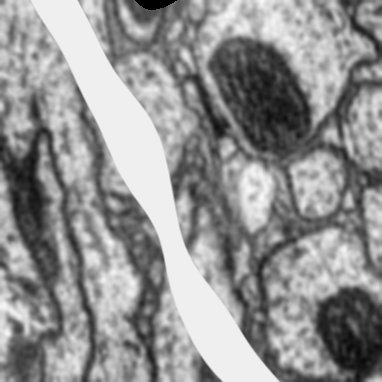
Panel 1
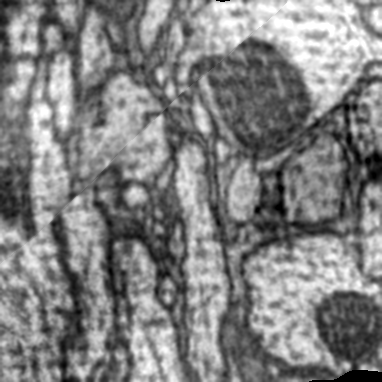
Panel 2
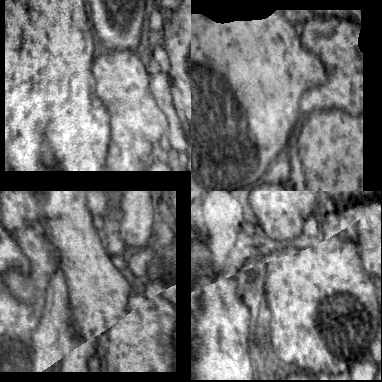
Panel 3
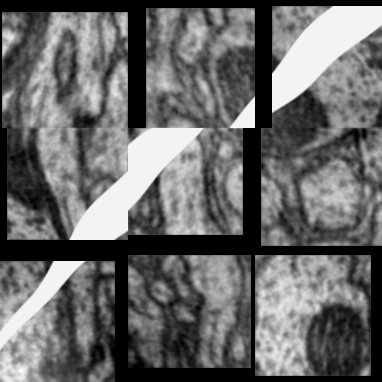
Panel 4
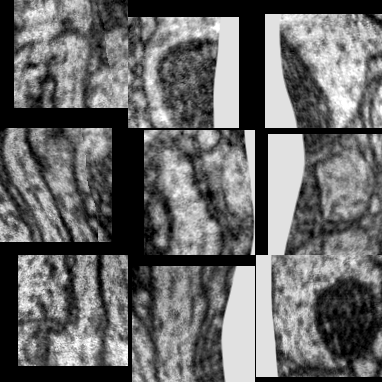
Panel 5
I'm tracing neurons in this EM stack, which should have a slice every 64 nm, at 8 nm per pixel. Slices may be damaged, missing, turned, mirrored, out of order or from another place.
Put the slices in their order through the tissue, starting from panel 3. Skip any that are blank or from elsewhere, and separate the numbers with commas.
3, 1, 5, 2, 4

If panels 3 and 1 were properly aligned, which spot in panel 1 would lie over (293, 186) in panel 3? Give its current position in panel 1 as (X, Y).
(344, 151)

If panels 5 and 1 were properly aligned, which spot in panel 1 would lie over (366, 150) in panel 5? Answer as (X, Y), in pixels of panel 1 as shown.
(338, 148)

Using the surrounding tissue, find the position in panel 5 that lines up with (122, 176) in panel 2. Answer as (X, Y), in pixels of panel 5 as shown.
(74, 189)

